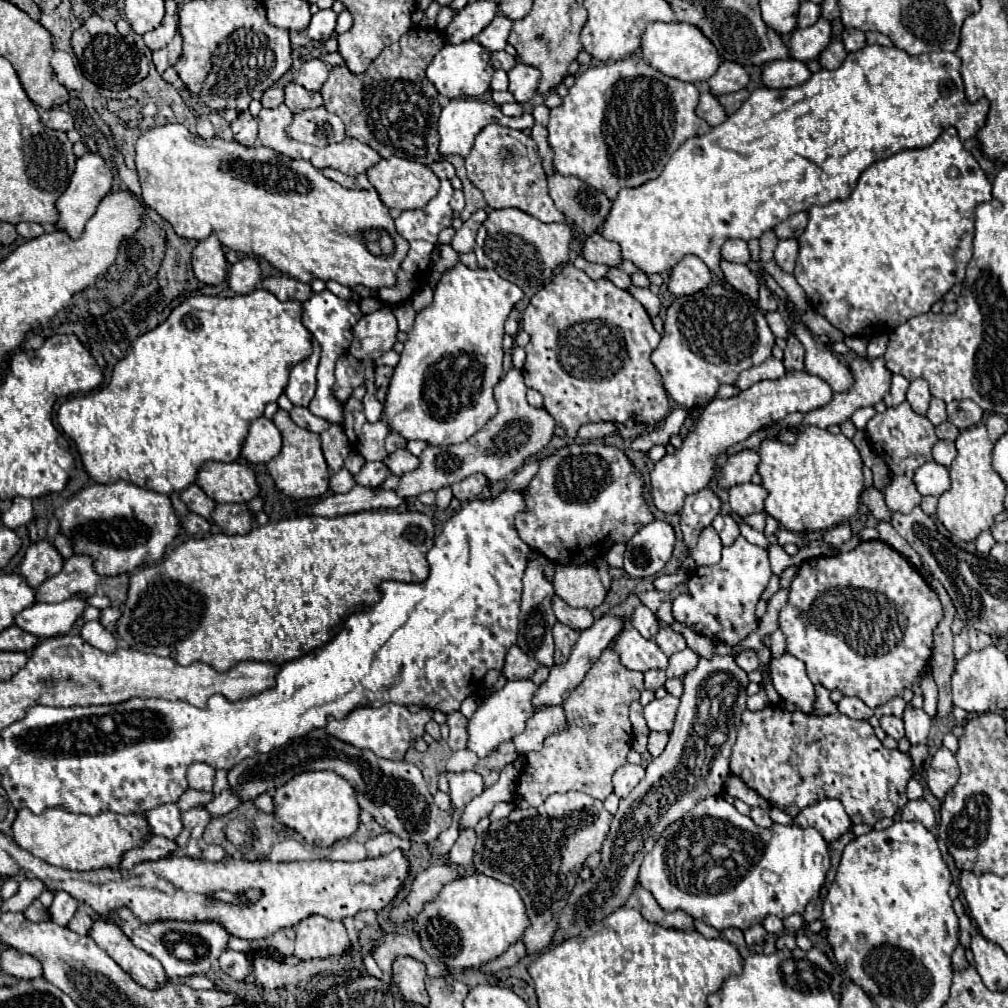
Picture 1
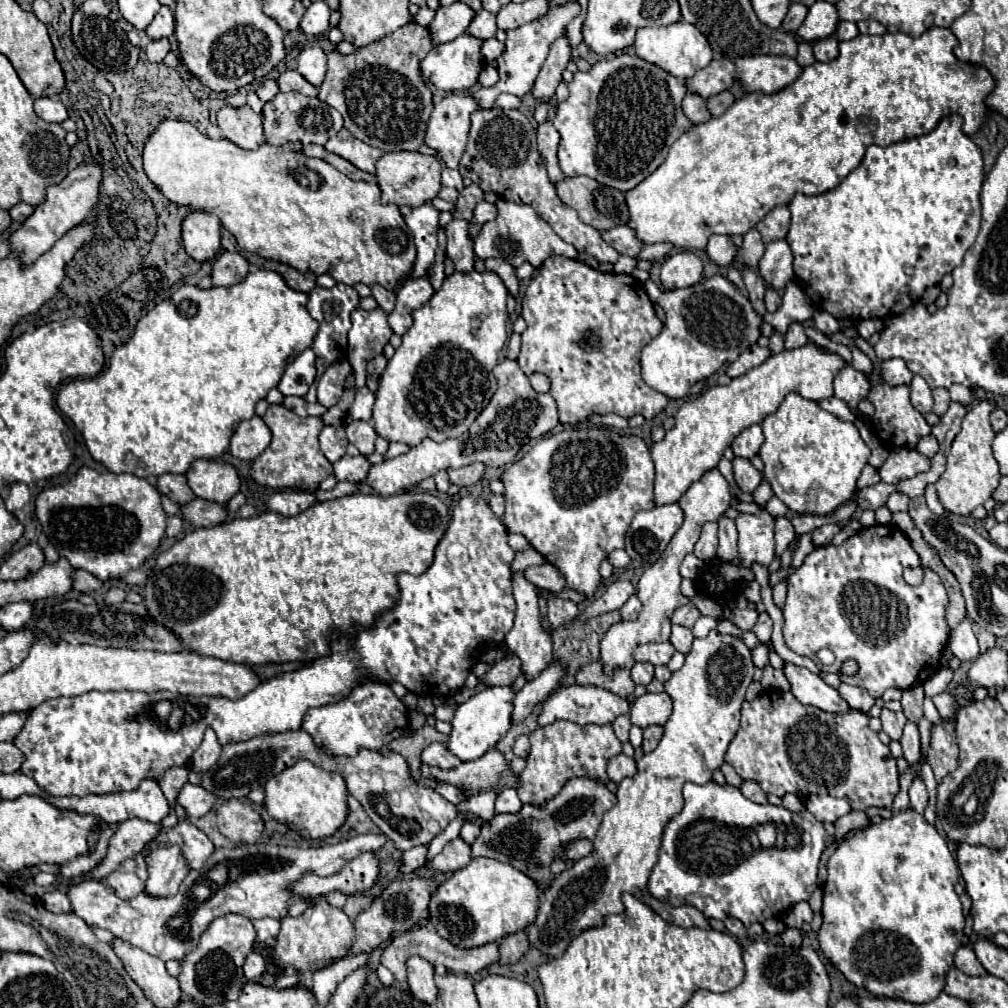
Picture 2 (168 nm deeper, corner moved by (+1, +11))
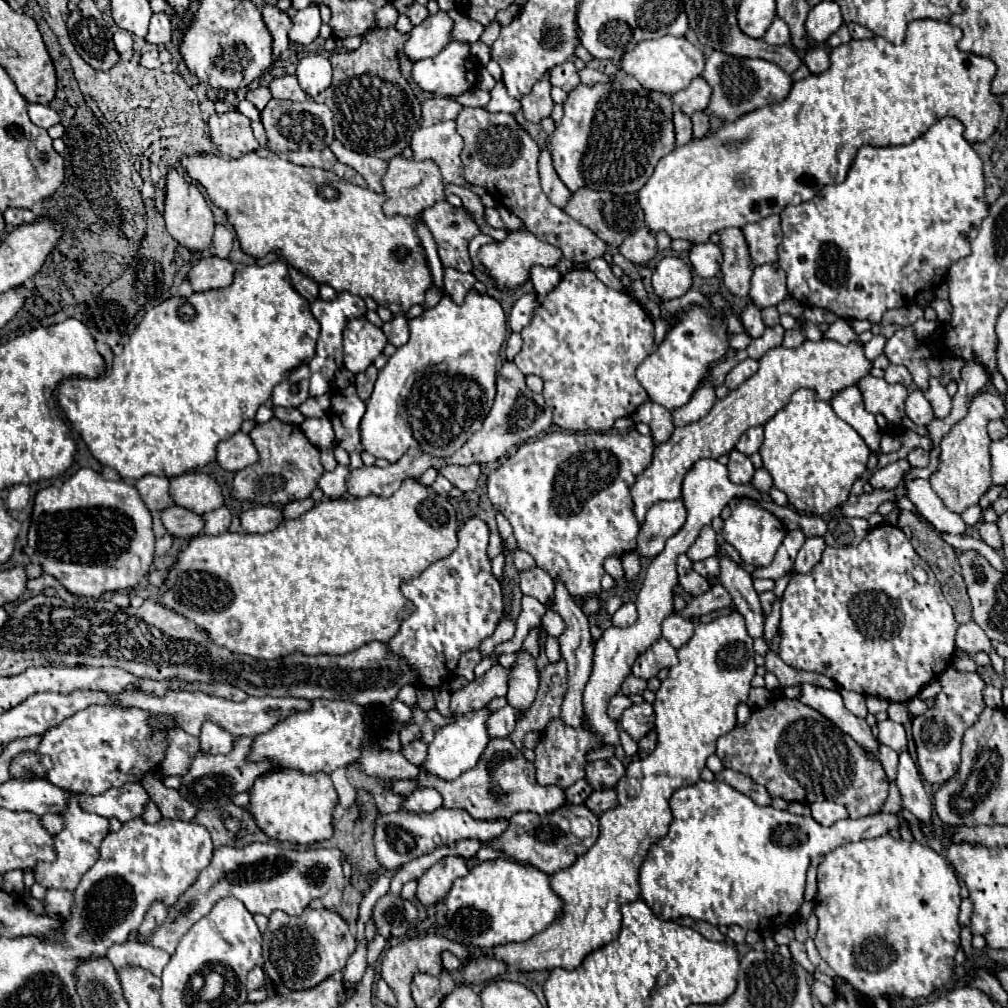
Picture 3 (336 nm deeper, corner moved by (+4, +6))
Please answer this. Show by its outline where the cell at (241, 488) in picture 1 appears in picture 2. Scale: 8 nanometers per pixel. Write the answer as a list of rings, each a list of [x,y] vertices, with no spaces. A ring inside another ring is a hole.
[[[195,460],[185,474],[189,488],[197,498],[225,504],[239,492],[237,470],[225,462]]]

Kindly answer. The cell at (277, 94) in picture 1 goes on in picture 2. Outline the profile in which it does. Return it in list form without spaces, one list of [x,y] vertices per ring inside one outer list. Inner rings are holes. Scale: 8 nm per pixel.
[[[263,80],[255,92],[257,92],[257,96],[261,98],[261,102],[269,102],[269,100],[273,100],[275,94],[279,92],[279,86],[277,86],[275,80]]]

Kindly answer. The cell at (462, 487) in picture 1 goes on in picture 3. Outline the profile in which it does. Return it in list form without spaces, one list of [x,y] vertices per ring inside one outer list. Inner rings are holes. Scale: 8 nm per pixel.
[[[448,465],[448,467],[442,467],[438,473],[444,475],[454,487],[458,487],[460,491],[466,493],[476,487],[478,477],[480,477],[480,467],[478,465],[468,465],[468,467]]]

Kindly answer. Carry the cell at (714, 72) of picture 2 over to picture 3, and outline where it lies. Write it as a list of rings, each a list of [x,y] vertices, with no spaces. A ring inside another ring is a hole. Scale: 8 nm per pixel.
[[[696,77],[692,79],[690,87],[686,87],[684,91],[678,91],[672,95],[672,101],[676,107],[680,107],[686,115],[692,115],[696,111],[702,111],[708,107],[710,103],[710,85],[706,83],[706,79],[702,77]]]

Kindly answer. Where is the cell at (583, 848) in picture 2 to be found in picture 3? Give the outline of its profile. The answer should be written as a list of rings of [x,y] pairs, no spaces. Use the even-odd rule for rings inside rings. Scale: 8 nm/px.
[[[562,805],[560,809],[546,813],[546,815],[538,815],[538,813],[518,813],[514,817],[510,817],[510,825],[508,829],[490,841],[492,847],[506,851],[508,855],[512,855],[518,861],[530,863],[534,867],[538,867],[540,871],[552,875],[560,869],[570,867],[578,857],[582,857],[598,839],[598,817],[586,809],[584,805]],[[574,817],[586,817],[592,823],[592,835],[578,839],[572,831],[570,831],[570,821]]]

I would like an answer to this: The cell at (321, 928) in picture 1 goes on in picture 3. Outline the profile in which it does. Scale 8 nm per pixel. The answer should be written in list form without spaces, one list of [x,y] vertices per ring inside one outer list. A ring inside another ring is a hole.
[[[310,907],[304,909],[302,915],[290,917],[282,911],[274,911],[270,915],[268,929],[262,937],[262,955],[264,955],[264,971],[278,985],[286,985],[288,989],[310,989],[328,979],[330,975],[344,969],[346,959],[354,953],[356,939],[352,937],[348,923],[336,913],[328,909],[314,911]]]

